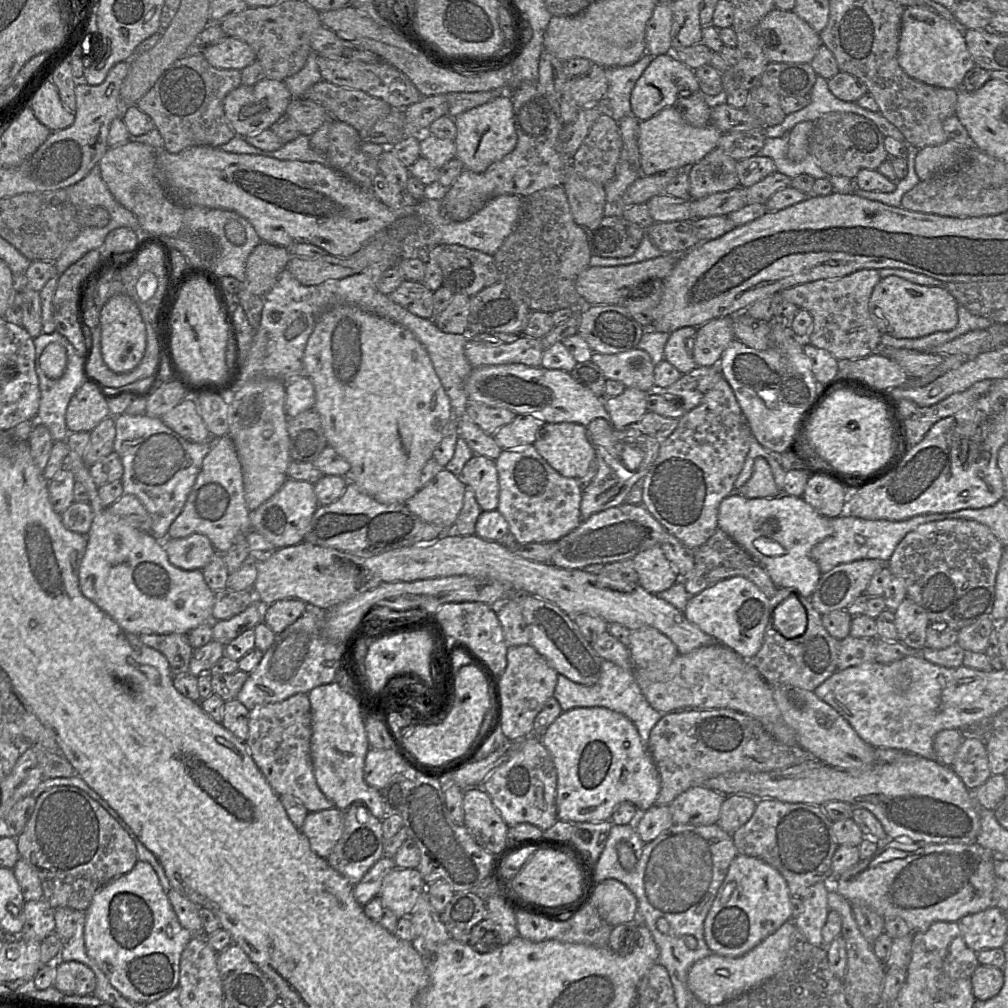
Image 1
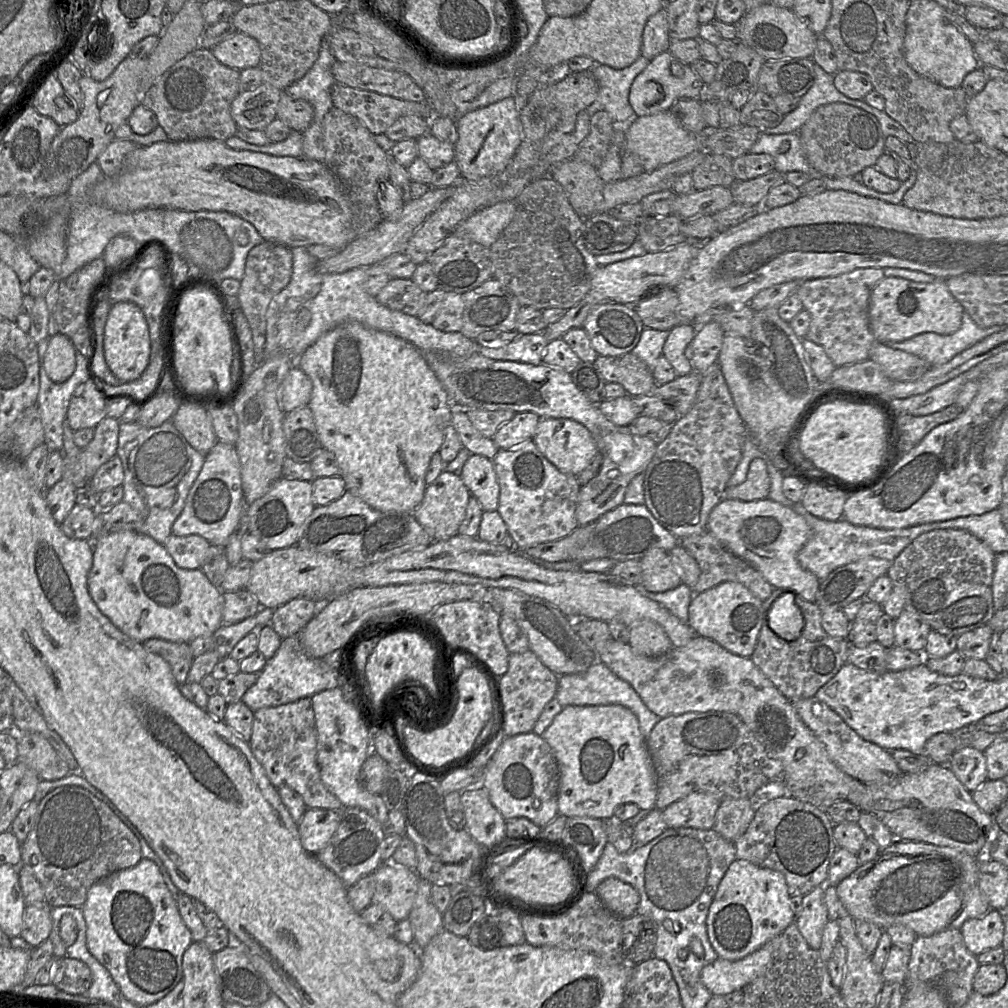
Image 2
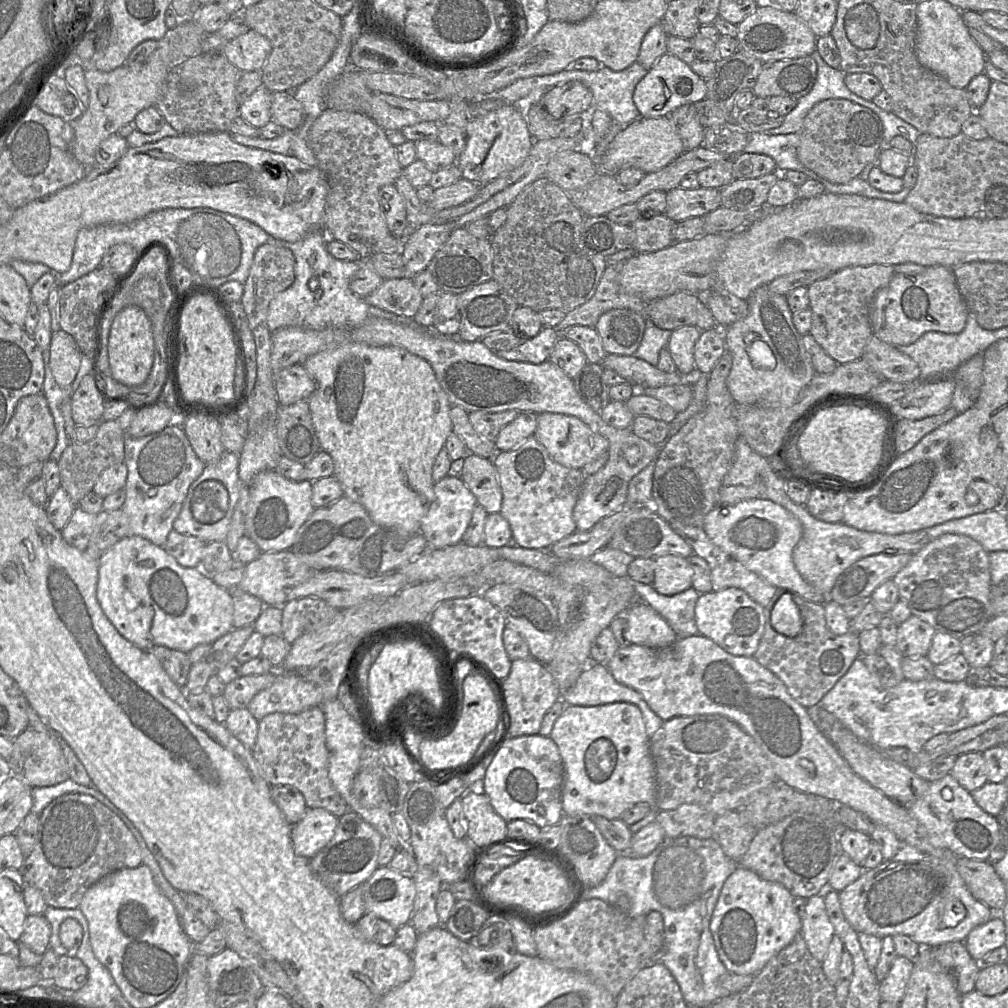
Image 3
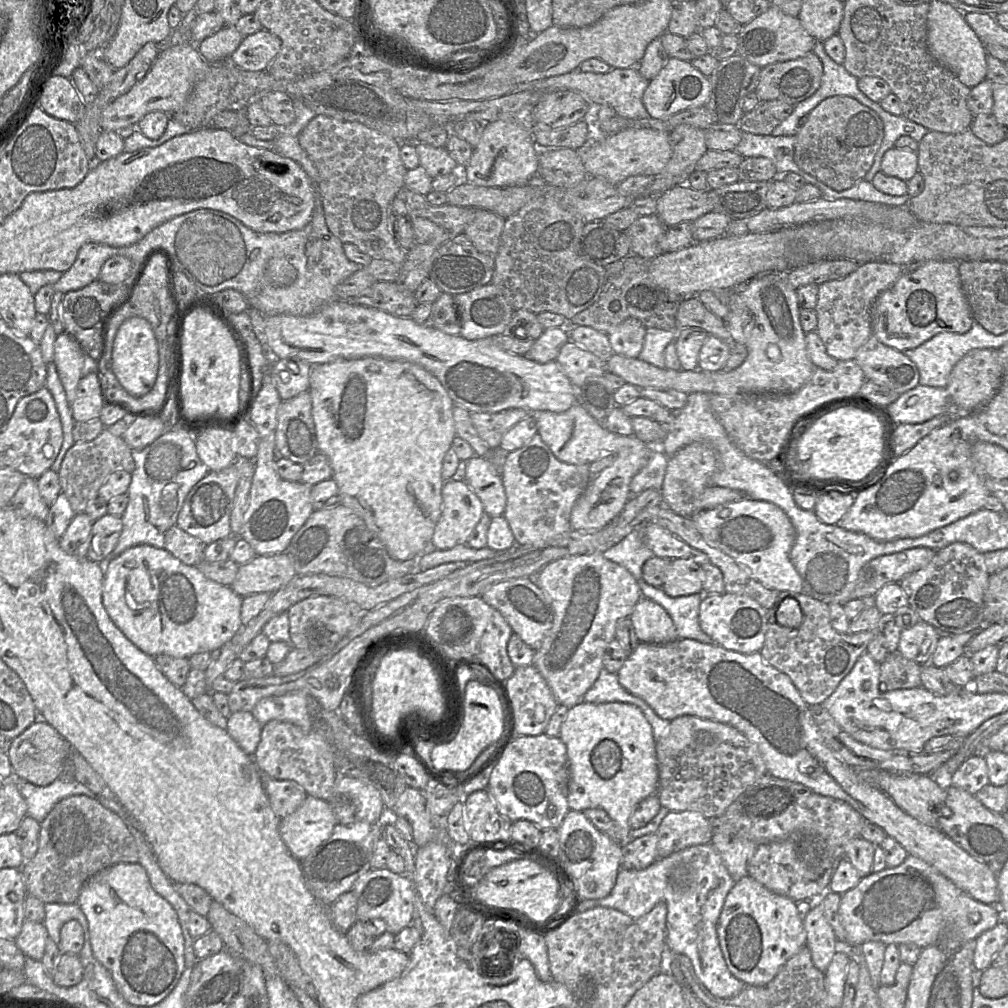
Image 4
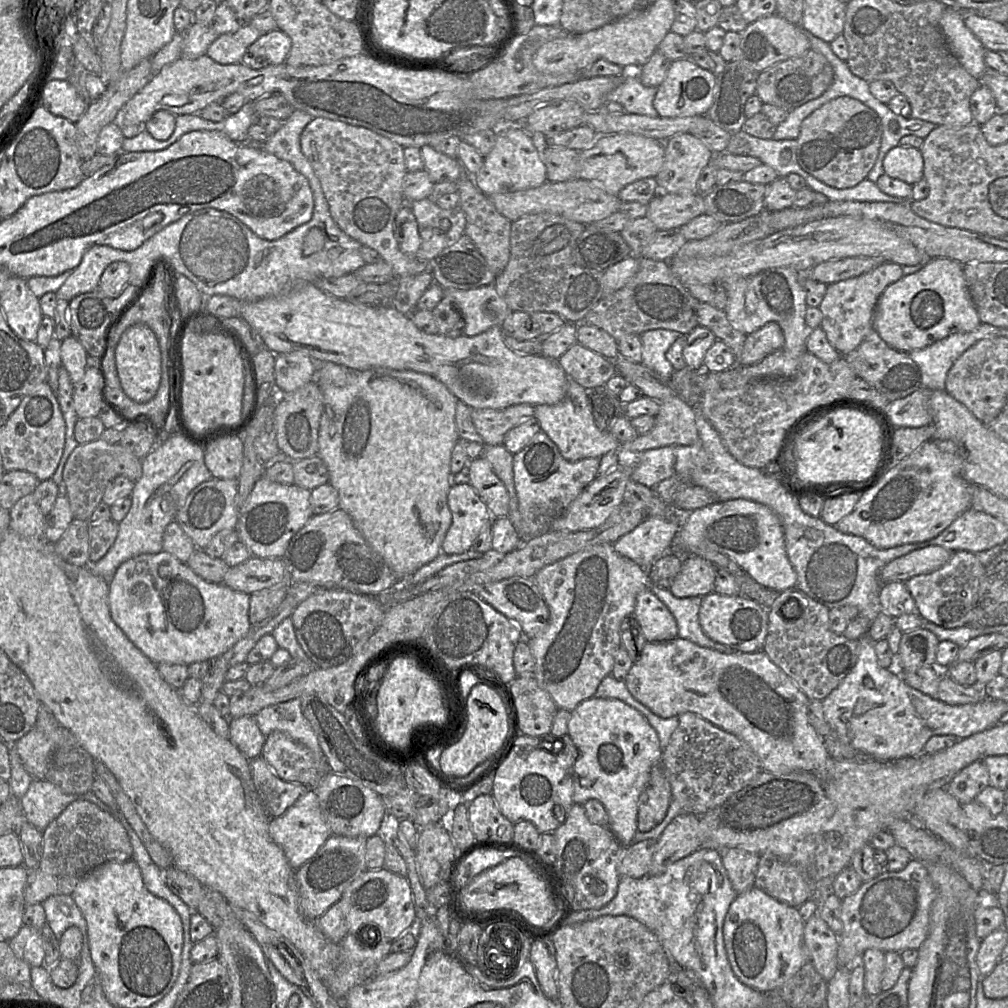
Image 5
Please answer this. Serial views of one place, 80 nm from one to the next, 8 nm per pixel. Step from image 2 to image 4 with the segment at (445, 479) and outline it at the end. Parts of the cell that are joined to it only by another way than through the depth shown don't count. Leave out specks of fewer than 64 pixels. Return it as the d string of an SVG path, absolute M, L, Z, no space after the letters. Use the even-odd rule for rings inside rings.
M445 481L442 498L442 513L435 526L431 548L448 550L467 543L484 507L465 481Z

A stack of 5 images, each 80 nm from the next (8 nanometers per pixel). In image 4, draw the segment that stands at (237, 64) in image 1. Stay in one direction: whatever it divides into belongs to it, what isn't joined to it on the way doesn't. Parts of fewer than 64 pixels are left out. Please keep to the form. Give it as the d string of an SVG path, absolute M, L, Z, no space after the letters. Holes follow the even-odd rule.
M262 29L245 36L229 57L230 63L246 71L263 71L276 57L281 48L280 39Z

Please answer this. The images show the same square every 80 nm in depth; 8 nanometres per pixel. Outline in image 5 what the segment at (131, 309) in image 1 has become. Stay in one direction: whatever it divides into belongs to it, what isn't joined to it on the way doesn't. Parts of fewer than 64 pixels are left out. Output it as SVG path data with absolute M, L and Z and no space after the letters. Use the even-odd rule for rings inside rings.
M135 324L124 331L116 347L115 361L121 386L129 398L145 403L156 395L161 381L161 353L157 337L148 326Z

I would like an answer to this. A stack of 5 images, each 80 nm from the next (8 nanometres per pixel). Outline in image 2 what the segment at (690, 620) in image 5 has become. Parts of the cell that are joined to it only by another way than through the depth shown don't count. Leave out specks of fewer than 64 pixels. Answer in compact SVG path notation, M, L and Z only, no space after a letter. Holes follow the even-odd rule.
M682 583L675 589L662 593L649 592L642 585L634 586L643 596L656 601L675 615L681 622L687 623L689 618L689 605L695 595L689 586Z

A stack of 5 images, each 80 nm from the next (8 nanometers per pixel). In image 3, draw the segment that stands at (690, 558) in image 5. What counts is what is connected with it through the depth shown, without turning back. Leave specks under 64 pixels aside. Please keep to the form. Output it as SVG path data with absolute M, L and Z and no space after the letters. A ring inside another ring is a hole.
M664 555L654 559L652 587L664 596L673 596L692 587L693 569L686 558Z

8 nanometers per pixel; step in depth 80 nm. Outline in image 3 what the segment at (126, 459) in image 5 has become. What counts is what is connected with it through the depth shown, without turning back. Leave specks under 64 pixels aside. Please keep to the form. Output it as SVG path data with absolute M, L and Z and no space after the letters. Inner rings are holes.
M100 421L98 431L92 440L86 443L71 442L66 447L58 461L60 482L76 505L89 492L93 491L96 481L105 469L115 464L124 463L124 443L125 432L117 421Z

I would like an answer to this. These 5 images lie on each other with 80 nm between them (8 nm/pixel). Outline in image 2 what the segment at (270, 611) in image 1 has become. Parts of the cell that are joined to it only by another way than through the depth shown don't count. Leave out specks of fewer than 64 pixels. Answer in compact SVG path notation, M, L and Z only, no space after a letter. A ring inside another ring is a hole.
M294 598L274 610L270 625L285 639L299 633L317 614L324 603L317 603L308 598Z

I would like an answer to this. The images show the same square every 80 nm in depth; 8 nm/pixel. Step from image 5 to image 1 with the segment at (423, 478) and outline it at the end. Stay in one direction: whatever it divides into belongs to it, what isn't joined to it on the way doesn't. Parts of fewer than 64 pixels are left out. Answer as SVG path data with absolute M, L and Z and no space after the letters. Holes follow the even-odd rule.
M338 305L326 310L318 317L313 332L307 340L302 362L303 373L310 378L314 386L314 410L321 418L327 442L350 464L350 470L344 477L380 503L405 504L423 487L420 481L421 470L433 456L435 448L443 438L442 430L434 428L434 421L439 419L445 426L452 419L450 399L433 368L425 347L410 330L400 324L352 305Z

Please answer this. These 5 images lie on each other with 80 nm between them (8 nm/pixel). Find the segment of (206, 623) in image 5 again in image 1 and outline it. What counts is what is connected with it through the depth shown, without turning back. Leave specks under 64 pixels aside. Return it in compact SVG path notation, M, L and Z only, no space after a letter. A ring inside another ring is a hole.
M95 507L95 515L87 537L87 547L79 567L79 587L83 595L132 634L188 634L192 629L213 622L215 602L213 592L201 570L186 571L172 565L164 548L164 540L143 532L108 512L107 507Z

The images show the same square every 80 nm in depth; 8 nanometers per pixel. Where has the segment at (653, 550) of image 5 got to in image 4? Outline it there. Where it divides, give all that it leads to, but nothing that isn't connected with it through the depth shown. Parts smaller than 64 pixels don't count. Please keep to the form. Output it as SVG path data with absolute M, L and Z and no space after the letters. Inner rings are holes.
M633 530L620 542L602 552L602 555L626 568L636 580L642 579L644 563L654 556L642 540L641 530Z

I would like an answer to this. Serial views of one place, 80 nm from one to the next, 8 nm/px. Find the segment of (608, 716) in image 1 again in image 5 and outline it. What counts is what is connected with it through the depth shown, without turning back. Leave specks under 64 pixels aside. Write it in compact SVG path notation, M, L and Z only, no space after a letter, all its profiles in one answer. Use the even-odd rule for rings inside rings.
M591 697L571 711L567 734L578 750L573 765L573 803L583 805L589 799L600 801L609 817L609 829L625 849L638 831L639 797L649 781L652 768L661 764L661 747L656 731L641 713L622 701Z

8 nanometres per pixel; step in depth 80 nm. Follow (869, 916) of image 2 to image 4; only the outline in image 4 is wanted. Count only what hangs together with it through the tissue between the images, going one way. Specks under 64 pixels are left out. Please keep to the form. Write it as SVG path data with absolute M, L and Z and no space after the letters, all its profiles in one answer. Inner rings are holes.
M910 854L896 867L886 867L863 876L857 886L841 895L839 914L846 931L847 942L856 947L867 941L881 941L886 945L914 943L920 948L925 948L947 935L974 942L980 934L992 929L1001 921L997 905L972 898L935 867Z

